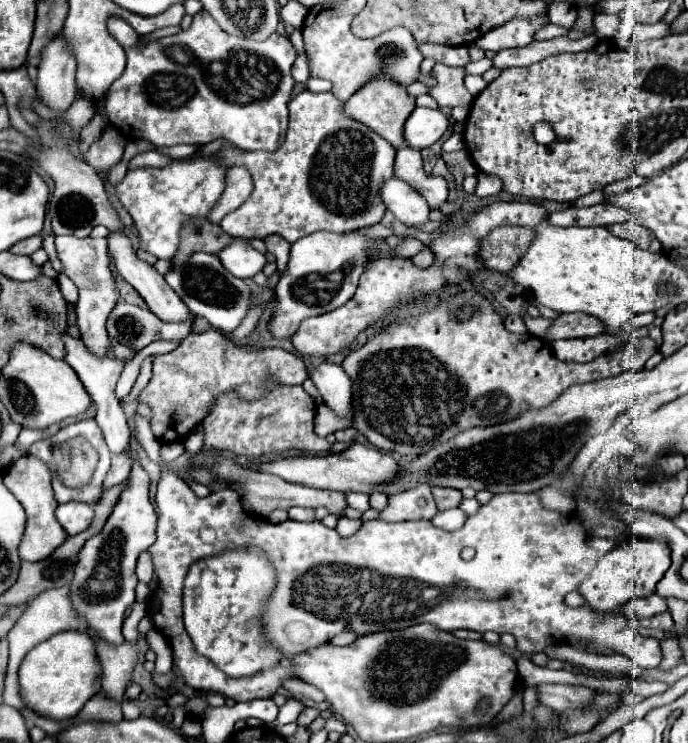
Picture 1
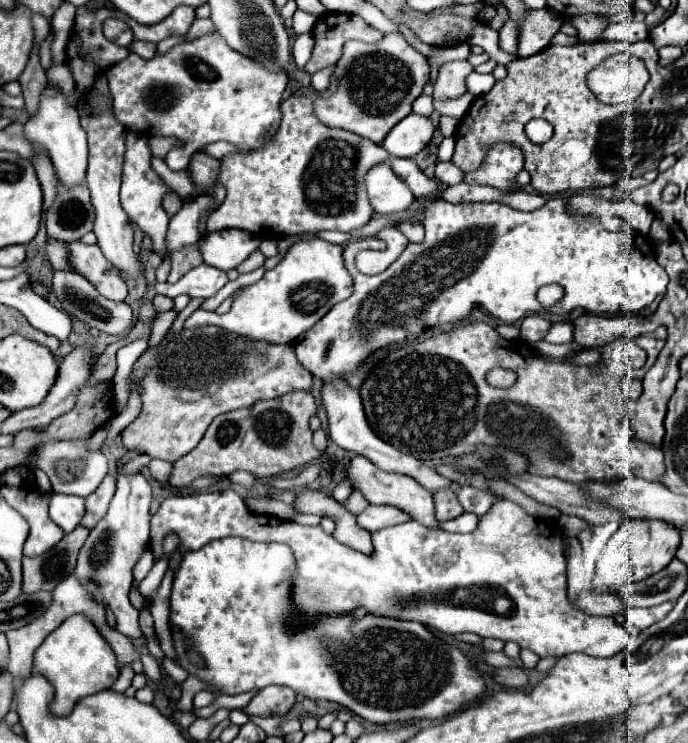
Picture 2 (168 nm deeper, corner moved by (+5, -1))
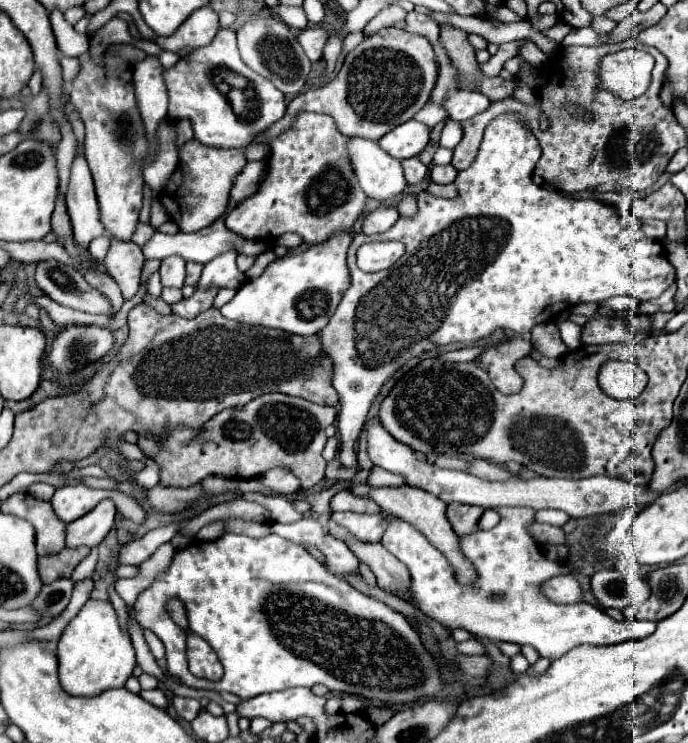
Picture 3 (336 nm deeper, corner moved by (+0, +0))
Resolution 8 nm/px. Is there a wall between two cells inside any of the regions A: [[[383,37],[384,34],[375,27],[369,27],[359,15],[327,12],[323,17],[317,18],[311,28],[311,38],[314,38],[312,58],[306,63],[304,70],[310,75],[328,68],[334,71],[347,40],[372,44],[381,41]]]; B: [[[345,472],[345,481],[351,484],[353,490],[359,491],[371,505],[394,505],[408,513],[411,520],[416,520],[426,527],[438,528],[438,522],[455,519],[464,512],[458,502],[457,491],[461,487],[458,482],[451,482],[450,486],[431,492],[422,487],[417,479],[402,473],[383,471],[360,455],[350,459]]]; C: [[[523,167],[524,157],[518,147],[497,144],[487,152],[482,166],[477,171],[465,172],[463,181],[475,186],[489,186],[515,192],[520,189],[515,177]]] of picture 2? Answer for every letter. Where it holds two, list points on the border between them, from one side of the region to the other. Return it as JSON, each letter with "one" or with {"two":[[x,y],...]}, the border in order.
{"A":"one","B":{"two":[[433,492],[430,496],[434,505],[435,518],[439,521]]},"C":"one"}

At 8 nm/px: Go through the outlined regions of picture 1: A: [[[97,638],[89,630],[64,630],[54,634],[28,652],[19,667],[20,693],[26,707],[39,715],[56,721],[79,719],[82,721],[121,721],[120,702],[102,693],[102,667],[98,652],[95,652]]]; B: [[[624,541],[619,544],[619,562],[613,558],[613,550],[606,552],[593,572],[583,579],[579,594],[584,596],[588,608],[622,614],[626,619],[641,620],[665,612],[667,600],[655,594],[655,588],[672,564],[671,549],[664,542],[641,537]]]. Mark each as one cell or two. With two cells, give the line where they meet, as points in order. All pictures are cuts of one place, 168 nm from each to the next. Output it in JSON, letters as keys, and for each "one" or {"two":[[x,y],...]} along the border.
{"A":{"two":[[100,692],[93,695],[84,704],[75,715],[76,717]]},"B":{"two":[[654,593],[644,597],[632,597],[621,608],[621,613]]}}

